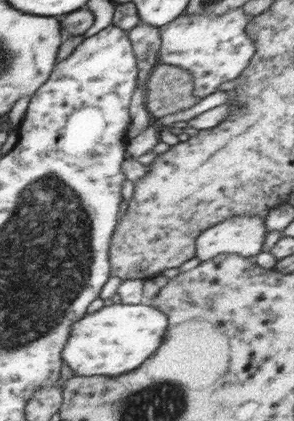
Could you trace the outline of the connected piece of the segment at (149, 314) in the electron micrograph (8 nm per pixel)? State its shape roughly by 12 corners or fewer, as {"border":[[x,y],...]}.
{"border":[[103,306],[73,325],[79,377],[134,372],[159,352],[168,314]]}

